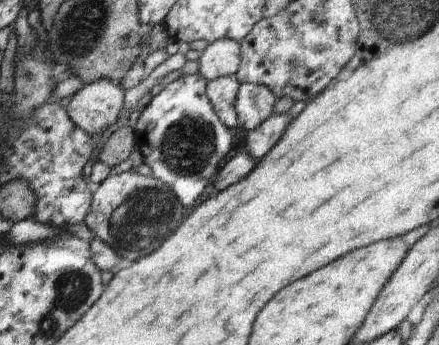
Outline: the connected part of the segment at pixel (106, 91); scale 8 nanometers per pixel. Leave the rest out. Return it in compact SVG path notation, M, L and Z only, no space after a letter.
M95 80L71 96L67 115L90 136L102 133L120 118L125 92L116 81Z

